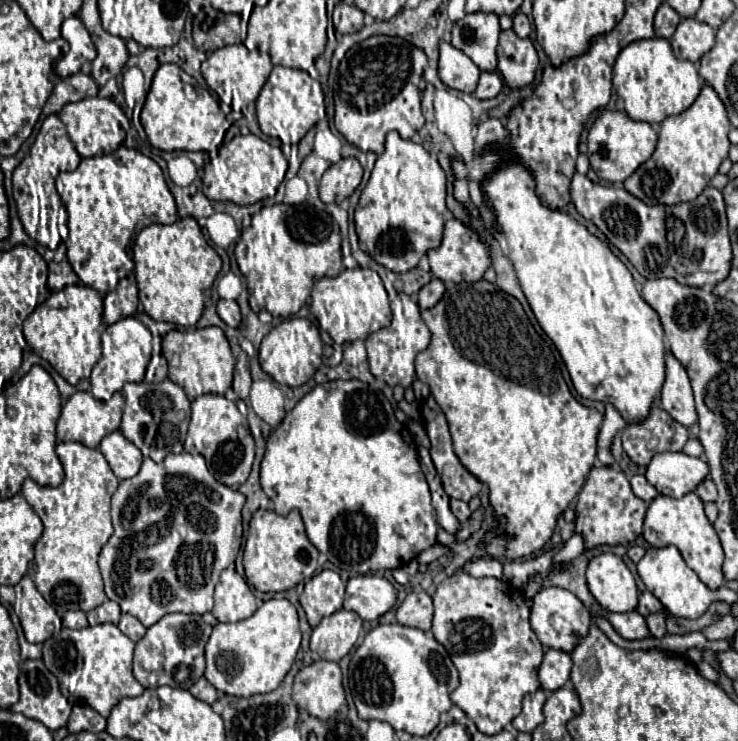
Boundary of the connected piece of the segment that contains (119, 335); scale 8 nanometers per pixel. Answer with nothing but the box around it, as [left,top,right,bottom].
[91,316,151,400]

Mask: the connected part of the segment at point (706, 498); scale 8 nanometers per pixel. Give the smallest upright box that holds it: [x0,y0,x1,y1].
[695,476,717,502]

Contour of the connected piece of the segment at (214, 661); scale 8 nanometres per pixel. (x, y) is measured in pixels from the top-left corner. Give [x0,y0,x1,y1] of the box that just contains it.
[205,598,301,698]

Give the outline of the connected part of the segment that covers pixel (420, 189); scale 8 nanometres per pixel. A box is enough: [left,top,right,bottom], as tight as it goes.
[355,132,447,272]

